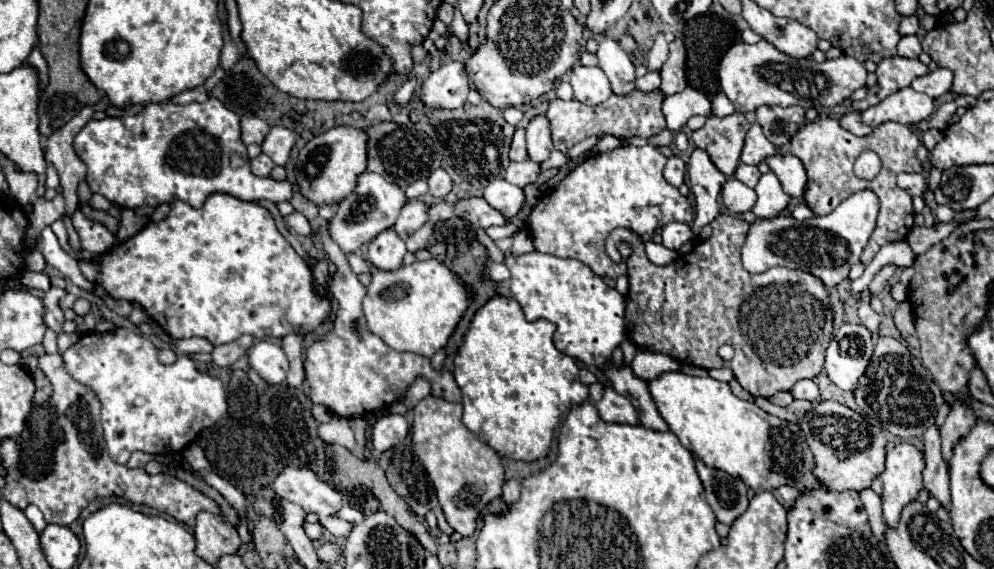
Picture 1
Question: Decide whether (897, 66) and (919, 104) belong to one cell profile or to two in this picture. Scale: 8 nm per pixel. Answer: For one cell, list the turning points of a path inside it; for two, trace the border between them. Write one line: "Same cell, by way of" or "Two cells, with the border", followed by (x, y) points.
Two cells, with the border (860, 112), (878, 105), (883, 99), (890, 97), (893, 93), (897, 93), (899, 89), (911, 86)

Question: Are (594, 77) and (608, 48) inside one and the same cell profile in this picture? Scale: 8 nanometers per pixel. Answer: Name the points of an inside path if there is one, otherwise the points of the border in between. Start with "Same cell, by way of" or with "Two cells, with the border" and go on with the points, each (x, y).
Two cells, with the border (598, 66), (603, 70), (603, 73), (607, 75), (609, 83), (611, 84), (611, 89), (614, 92)

